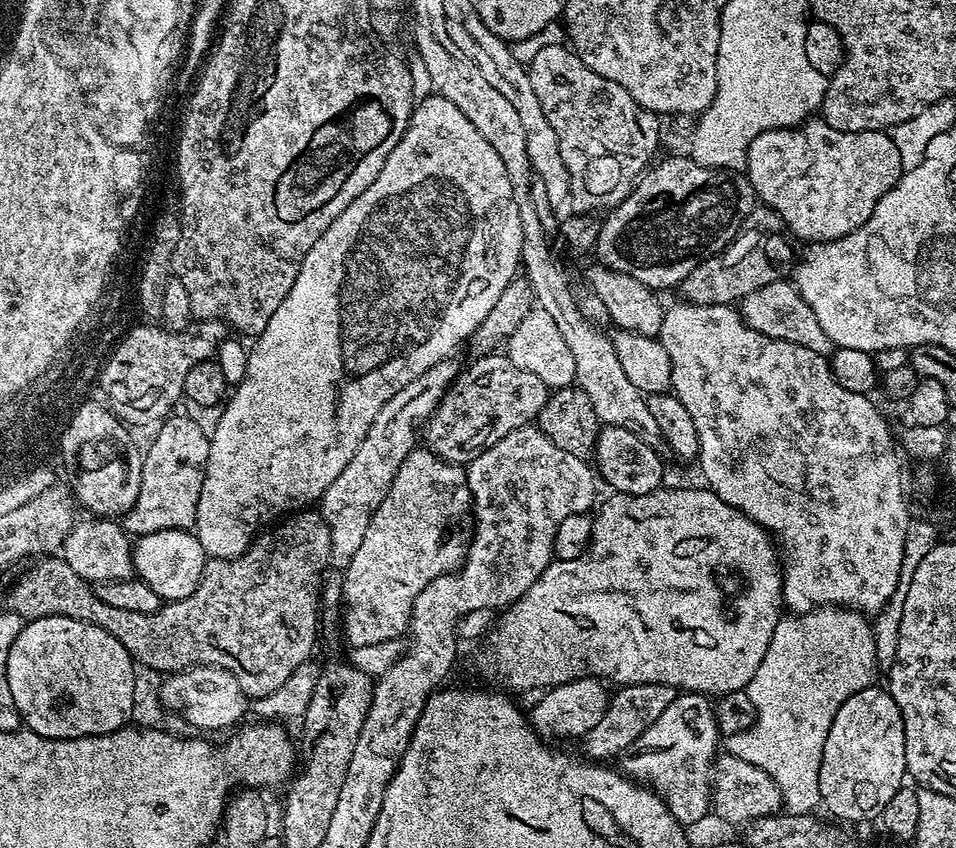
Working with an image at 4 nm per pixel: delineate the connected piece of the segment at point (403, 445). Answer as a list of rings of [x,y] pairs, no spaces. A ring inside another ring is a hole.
[[[449,358],[430,366],[426,374],[414,378],[374,418],[366,438],[362,438],[362,446],[350,458],[346,470],[330,482],[330,486],[318,501],[318,511],[328,523],[330,542],[332,543],[331,567],[344,570],[349,561],[358,554],[358,546],[362,546],[362,538],[366,538],[366,530],[370,526],[373,514],[378,510],[382,498],[386,498],[392,489],[394,478],[402,466],[404,459],[417,447],[418,433],[427,424],[440,405],[440,399],[448,393],[456,381],[458,367],[455,359]]]

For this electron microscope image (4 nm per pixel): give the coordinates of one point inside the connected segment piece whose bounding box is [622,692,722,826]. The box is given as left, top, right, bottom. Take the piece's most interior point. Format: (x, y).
(680, 768)

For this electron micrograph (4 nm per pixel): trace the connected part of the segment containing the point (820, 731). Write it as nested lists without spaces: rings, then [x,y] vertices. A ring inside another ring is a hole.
[[[821,606],[812,609],[811,612],[785,615],[778,622],[778,626],[774,630],[774,638],[770,638],[770,646],[766,646],[766,654],[762,658],[762,662],[758,666],[754,678],[748,684],[747,691],[751,702],[754,704],[756,722],[751,731],[727,737],[726,748],[728,744],[729,750],[732,751],[729,753],[735,759],[746,762],[750,766],[758,766],[758,770],[766,770],[766,774],[770,774],[770,778],[774,778],[774,782],[780,788],[780,792],[783,793],[787,809],[791,813],[812,814],[817,811],[816,807],[818,809],[821,807],[820,767],[822,766],[822,746],[826,746],[826,734],[830,734],[830,726],[834,722],[834,718],[841,706],[851,696],[858,694],[863,688],[873,687],[875,680],[872,679],[876,676],[876,636],[872,633],[868,620],[869,617],[859,610],[841,608],[839,606]]]

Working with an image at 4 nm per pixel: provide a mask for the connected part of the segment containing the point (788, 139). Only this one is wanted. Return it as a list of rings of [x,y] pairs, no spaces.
[[[812,118],[803,126],[766,130],[748,147],[744,168],[757,201],[784,221],[785,229],[797,241],[837,240],[862,226],[874,214],[874,206],[900,179],[902,165],[898,146],[887,131],[843,132],[834,130],[823,118]]]

